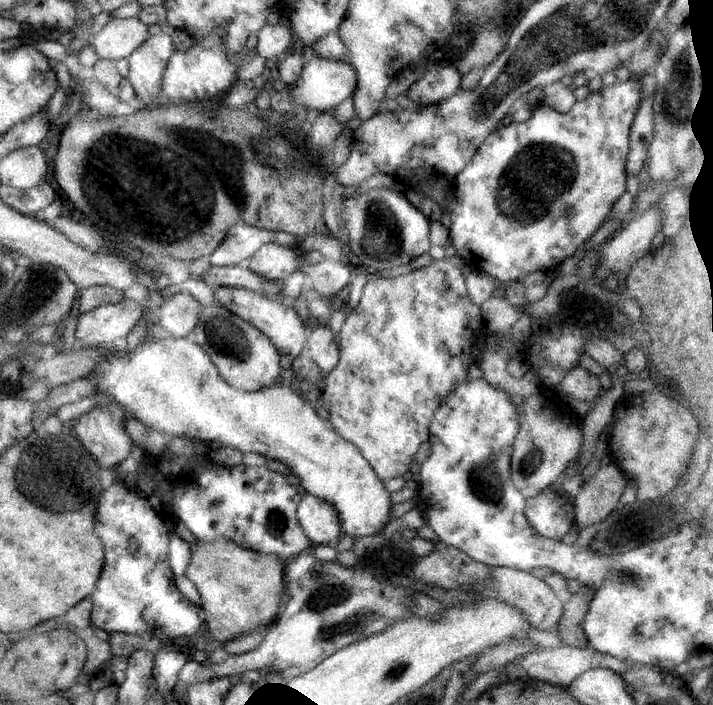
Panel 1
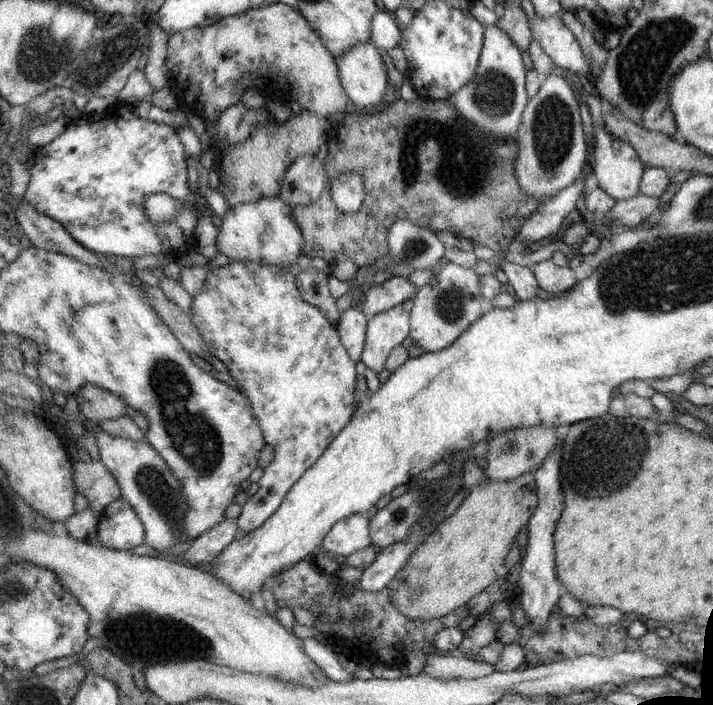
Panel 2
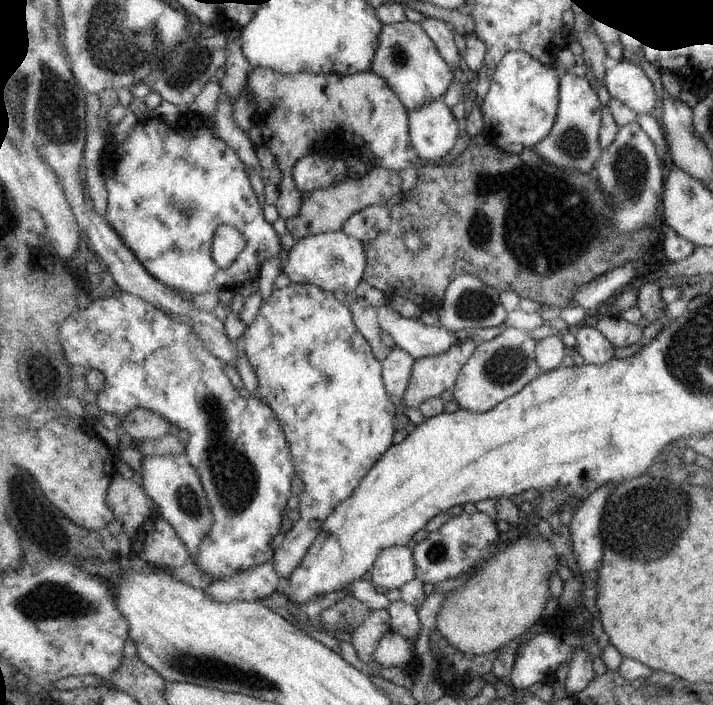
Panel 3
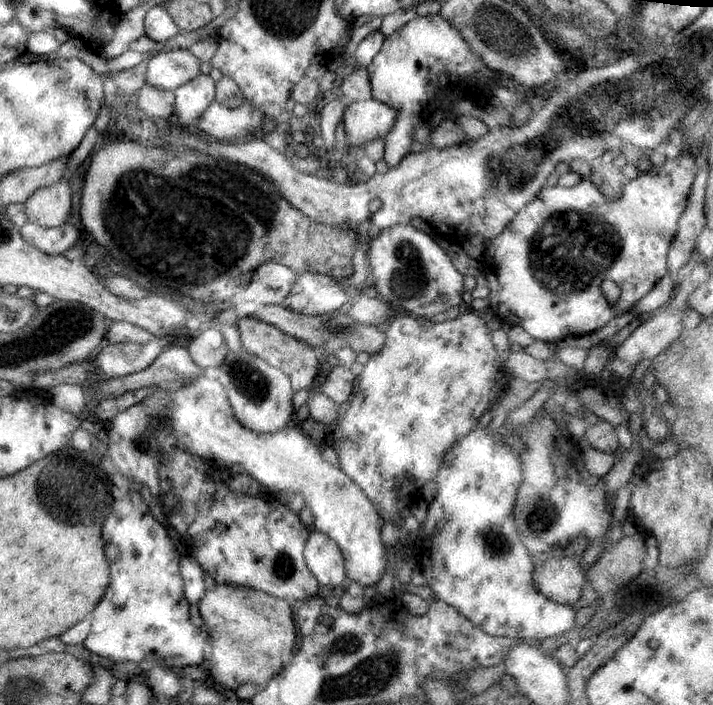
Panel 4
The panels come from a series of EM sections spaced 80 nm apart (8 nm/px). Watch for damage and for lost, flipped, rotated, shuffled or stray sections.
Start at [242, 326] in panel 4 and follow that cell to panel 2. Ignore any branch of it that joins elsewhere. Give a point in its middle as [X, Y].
[387, 330]

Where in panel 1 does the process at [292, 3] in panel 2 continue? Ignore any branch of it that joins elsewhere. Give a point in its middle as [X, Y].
[313, 16]

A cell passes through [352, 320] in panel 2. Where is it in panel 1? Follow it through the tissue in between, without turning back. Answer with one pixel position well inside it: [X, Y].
[320, 345]

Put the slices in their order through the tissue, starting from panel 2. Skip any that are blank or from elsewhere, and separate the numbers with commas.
2, 3, 1, 4

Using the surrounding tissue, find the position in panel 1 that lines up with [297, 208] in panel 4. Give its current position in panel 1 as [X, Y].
[257, 163]

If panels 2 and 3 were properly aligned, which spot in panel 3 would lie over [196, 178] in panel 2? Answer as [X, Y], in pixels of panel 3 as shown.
[266, 205]

